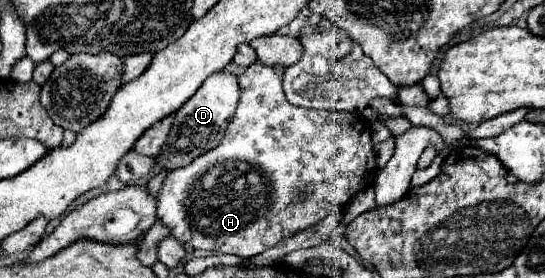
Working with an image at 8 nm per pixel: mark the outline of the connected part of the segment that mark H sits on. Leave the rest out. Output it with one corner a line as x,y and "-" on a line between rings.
260,61
250,65
238,77
242,97
220,145
200,155
188,167
170,171
164,179
158,195
158,219
172,229
178,241
194,249
250,259
282,239
312,227
332,211
346,209
354,195
372,187
378,165
370,123
358,113
294,107
284,97
282,73
284,67
280,65
268,67

